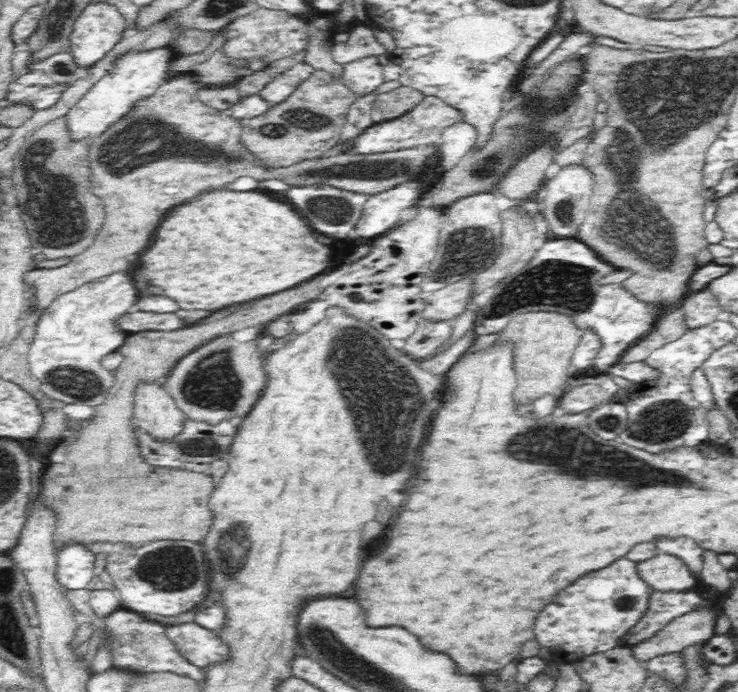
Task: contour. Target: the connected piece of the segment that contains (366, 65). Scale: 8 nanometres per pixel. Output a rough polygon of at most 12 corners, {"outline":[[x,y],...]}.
{"outline":[[376,57],[343,64],[342,82],[359,97],[381,91]]}

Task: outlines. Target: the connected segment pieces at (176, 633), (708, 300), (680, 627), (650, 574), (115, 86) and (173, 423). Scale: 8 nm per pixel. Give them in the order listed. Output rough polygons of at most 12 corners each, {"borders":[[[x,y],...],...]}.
{"borders":[[[196,622],[166,627],[178,652],[208,668],[231,659],[228,643]],[[704,290],[682,305],[689,329],[717,322],[721,310]],[[713,586],[700,604],[634,645],[641,660],[695,648],[714,636],[718,598]],[[658,554],[638,564],[653,590],[686,591],[699,582],[680,558]],[[170,46],[111,61],[67,119],[73,136],[104,132],[166,78]],[[164,380],[139,383],[133,424],[160,441],[186,416]]]}

